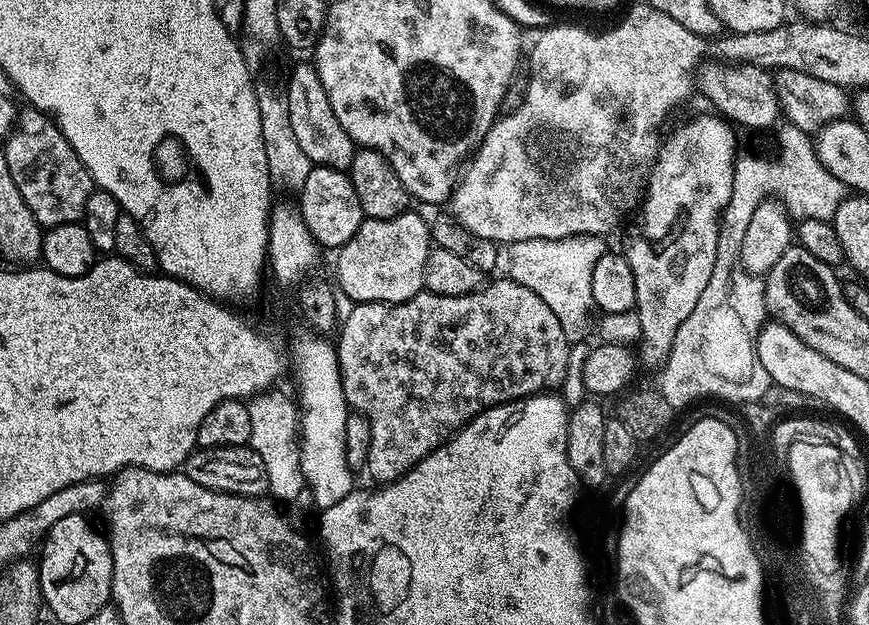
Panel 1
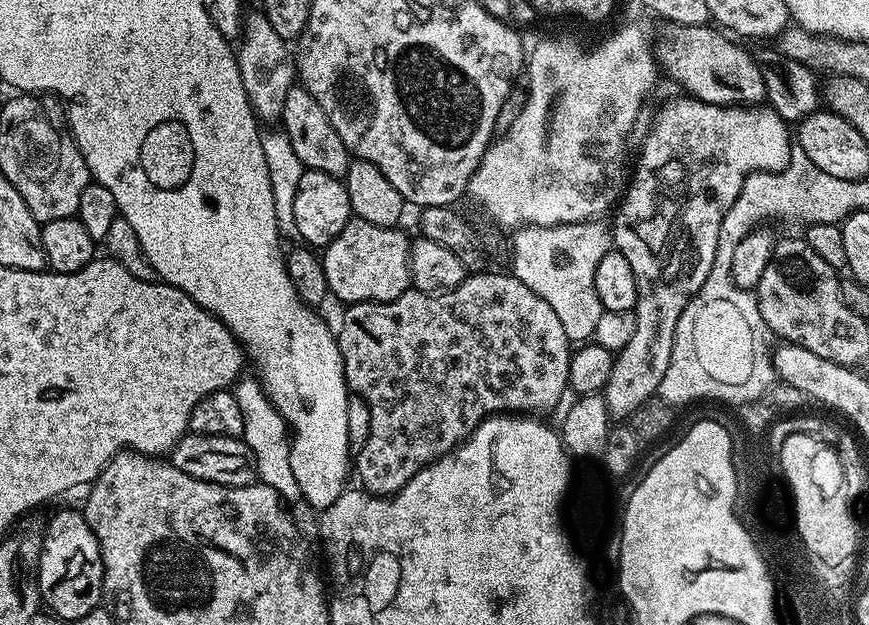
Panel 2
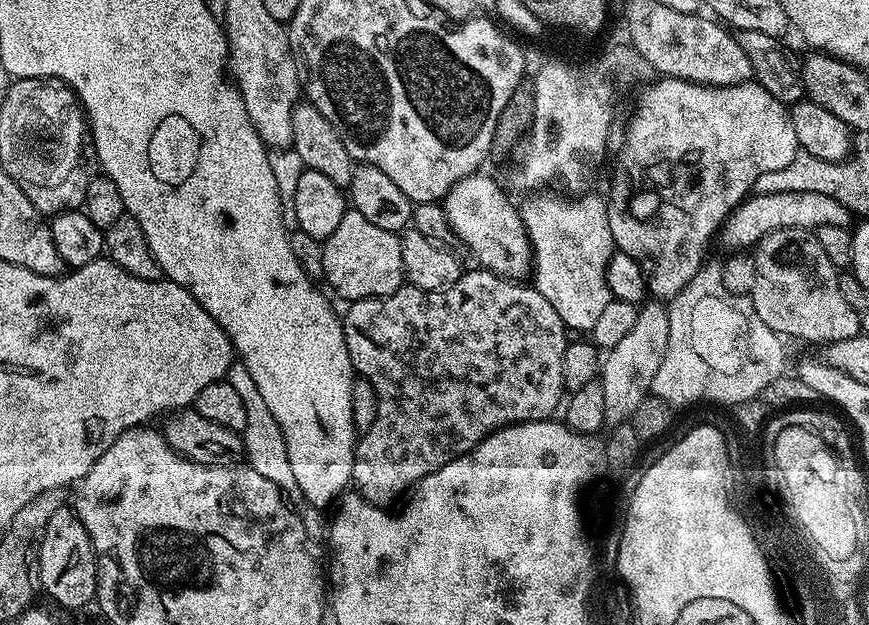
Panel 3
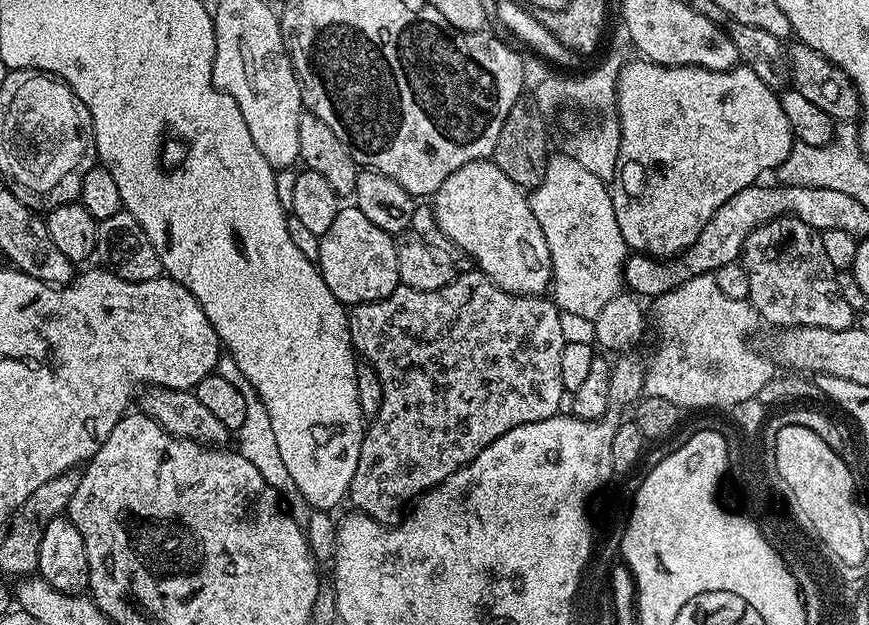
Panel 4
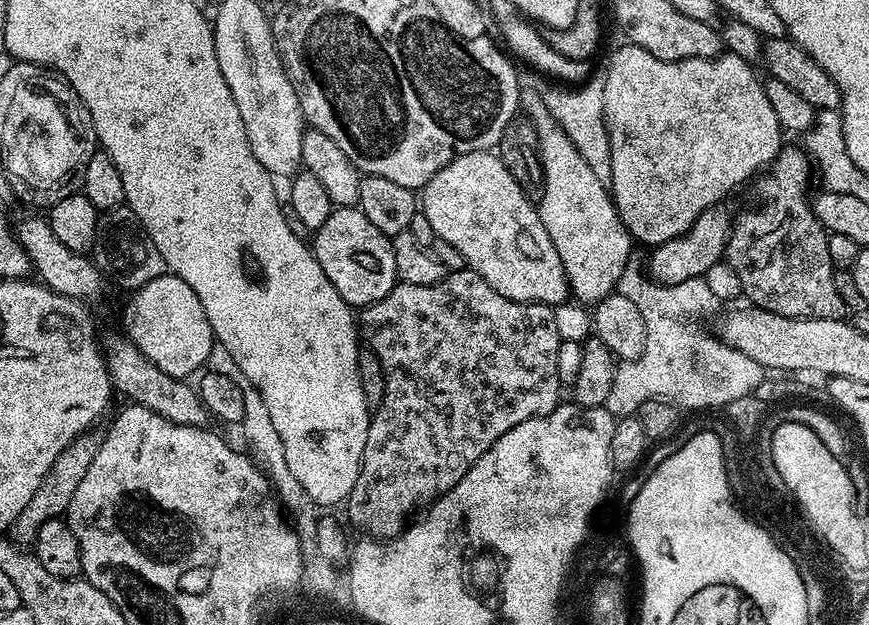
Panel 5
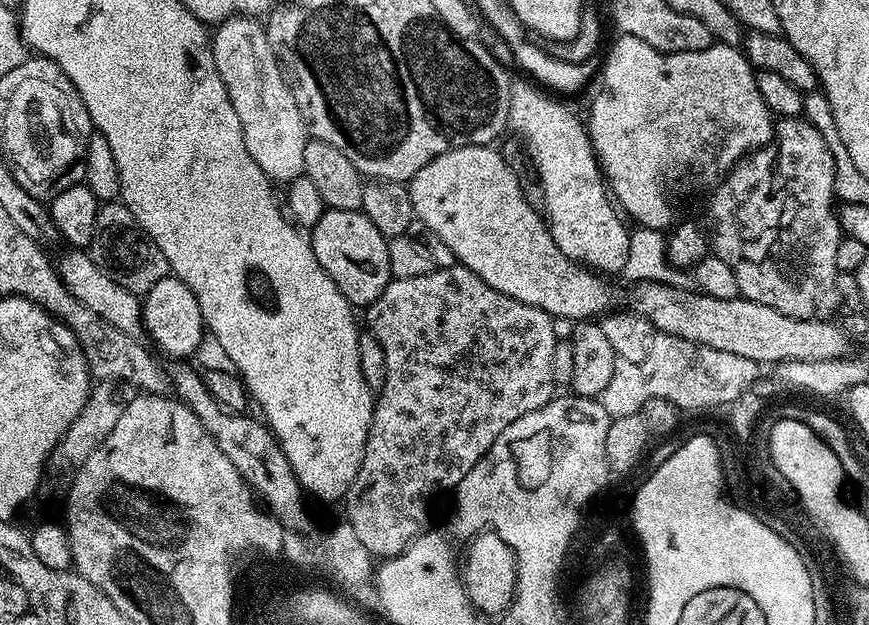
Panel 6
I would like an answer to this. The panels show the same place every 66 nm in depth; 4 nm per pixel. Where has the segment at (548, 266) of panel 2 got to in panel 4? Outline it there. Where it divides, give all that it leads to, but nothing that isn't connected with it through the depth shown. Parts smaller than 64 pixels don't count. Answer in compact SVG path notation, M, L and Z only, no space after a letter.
M554 152L549 155L544 177L539 187L533 189L529 204L550 247L552 264L550 292L553 303L567 315L570 313L588 322L594 322L606 303L610 302L611 298L621 295L625 285L624 264L628 257L628 247L614 215L612 193L607 183L591 174L588 168L584 168L566 152L560 154Z

